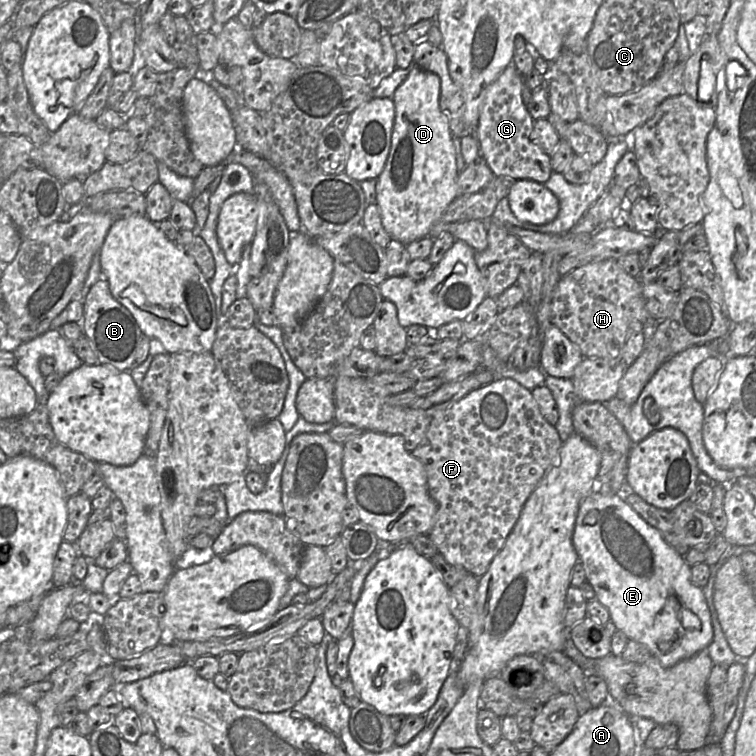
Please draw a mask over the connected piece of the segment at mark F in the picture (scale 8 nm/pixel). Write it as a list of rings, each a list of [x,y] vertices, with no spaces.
[[[508,378],[494,380],[490,384],[470,392],[452,406],[437,412],[432,417],[425,439],[411,453],[423,464],[427,474],[429,494],[437,504],[436,519],[428,536],[449,564],[460,566],[478,578],[486,573],[495,556],[503,548],[530,494],[556,461],[561,445],[562,441],[558,432],[541,415],[531,391]]]

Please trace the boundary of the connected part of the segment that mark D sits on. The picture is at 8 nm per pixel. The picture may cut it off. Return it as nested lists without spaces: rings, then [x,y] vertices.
[[[415,66],[393,95],[395,121],[389,155],[376,182],[376,204],[385,231],[393,240],[404,245],[427,237],[431,226],[457,198],[459,172],[448,117],[439,105],[440,86],[441,81],[437,74]]]

